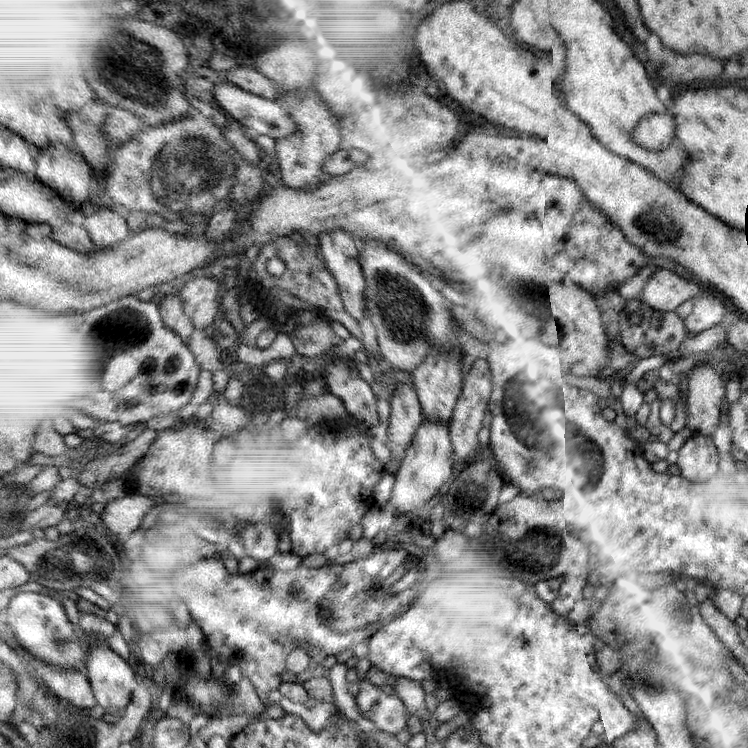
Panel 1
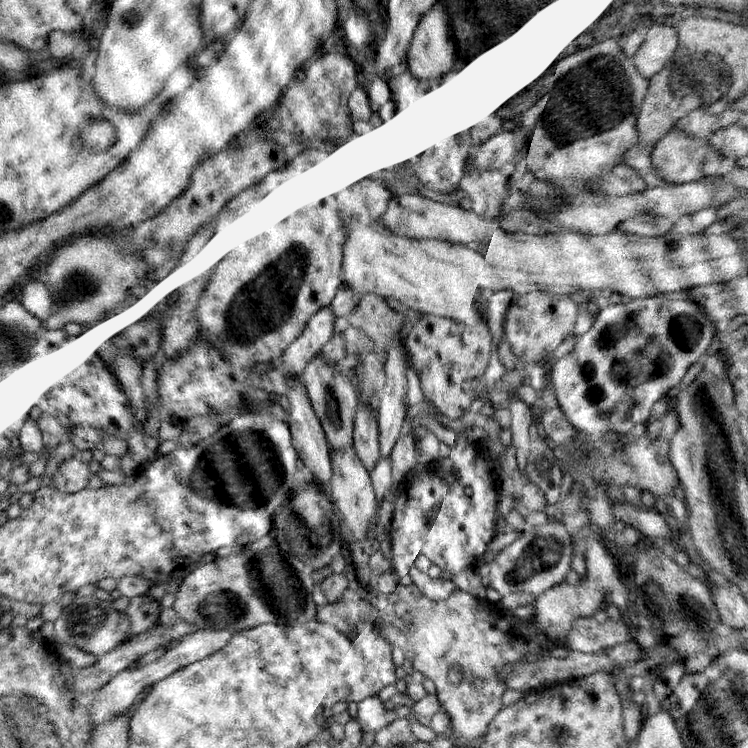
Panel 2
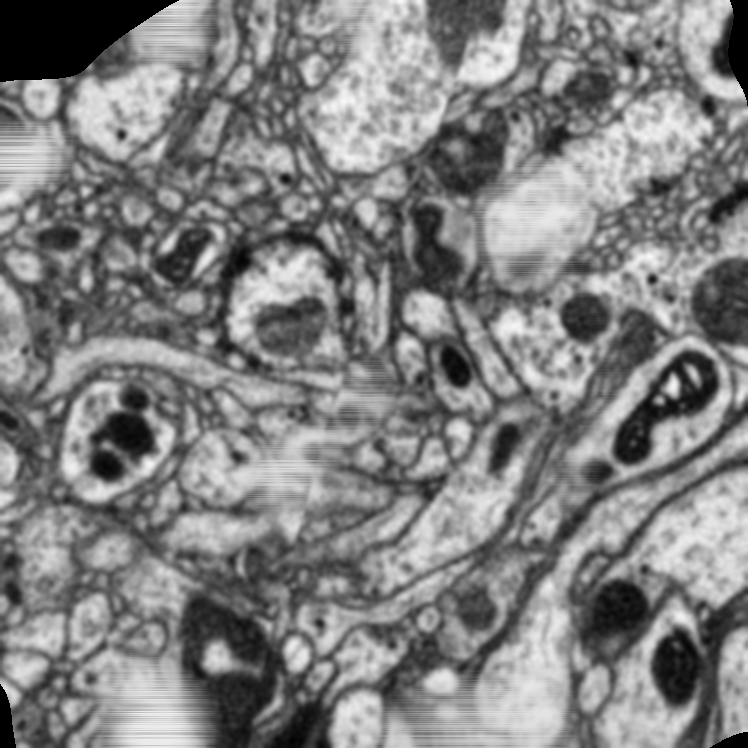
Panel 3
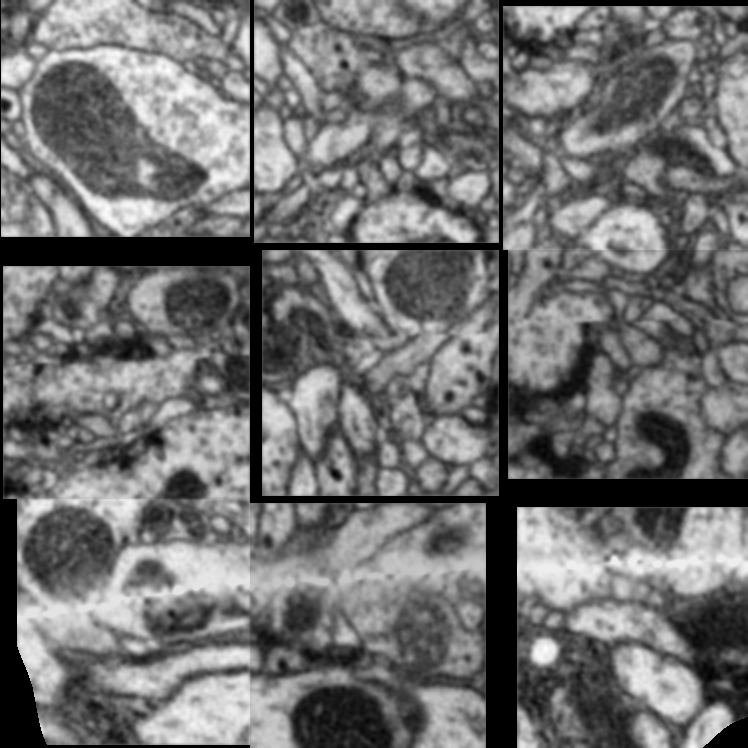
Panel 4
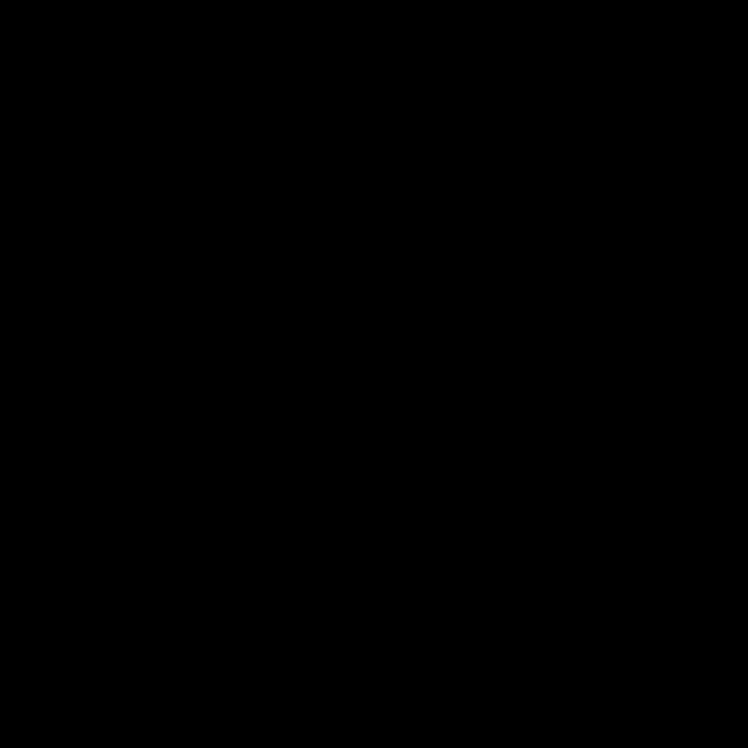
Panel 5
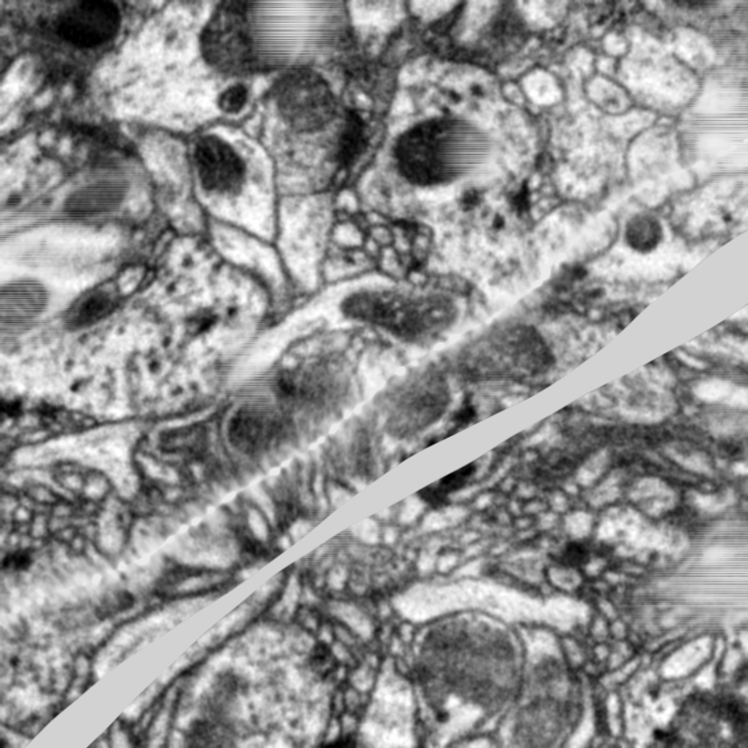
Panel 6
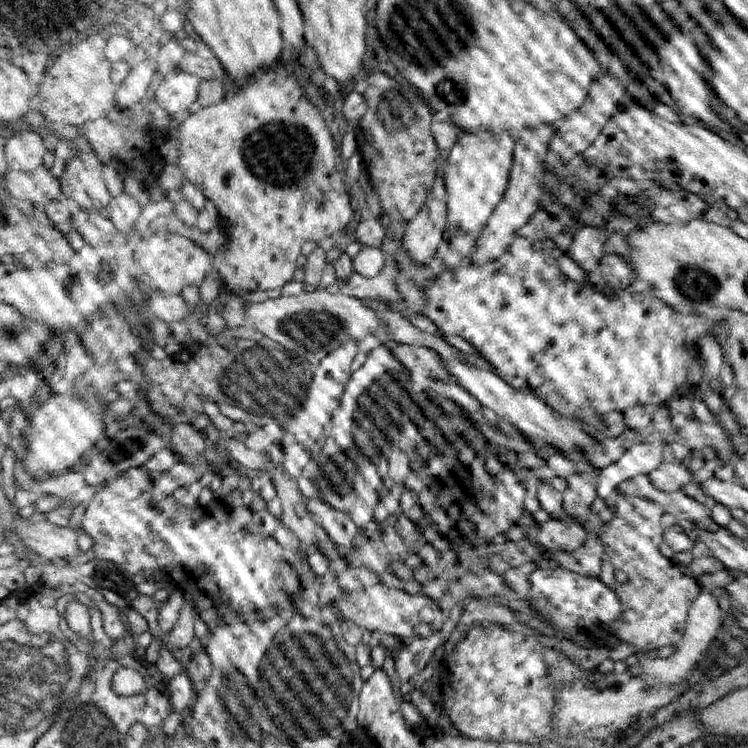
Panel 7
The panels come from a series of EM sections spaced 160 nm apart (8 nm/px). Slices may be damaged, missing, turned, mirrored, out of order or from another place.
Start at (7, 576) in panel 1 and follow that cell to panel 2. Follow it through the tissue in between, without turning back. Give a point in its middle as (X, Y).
(734, 609)

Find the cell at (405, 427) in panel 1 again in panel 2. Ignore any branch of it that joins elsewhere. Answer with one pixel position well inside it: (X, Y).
(365, 444)

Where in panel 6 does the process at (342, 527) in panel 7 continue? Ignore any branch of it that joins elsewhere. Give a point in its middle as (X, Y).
(443, 516)

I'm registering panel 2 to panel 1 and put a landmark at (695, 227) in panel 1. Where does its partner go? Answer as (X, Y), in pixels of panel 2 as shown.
(58, 237)

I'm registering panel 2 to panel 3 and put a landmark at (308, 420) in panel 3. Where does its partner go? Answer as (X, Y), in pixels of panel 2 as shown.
(441, 394)

